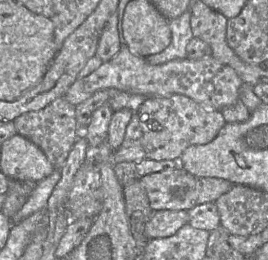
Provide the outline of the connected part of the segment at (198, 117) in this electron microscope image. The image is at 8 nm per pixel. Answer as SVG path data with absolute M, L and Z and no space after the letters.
M184 95L167 98L148 97L137 110L142 129L145 158L156 161L179 159L183 151L193 145L213 141L226 121L217 109L208 109Z

